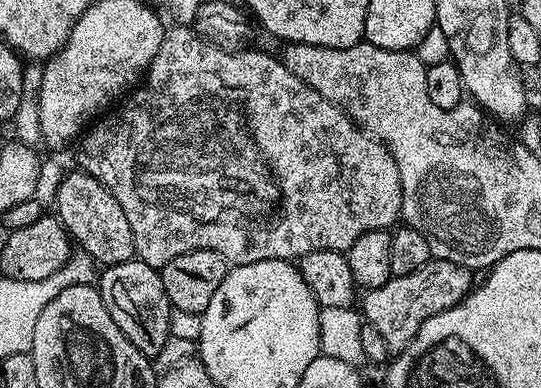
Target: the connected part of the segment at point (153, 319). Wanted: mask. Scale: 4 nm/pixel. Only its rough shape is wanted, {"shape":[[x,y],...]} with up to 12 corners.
{"shape":[[135,257],[98,275],[114,325],[143,355],[170,343],[174,308]]}

